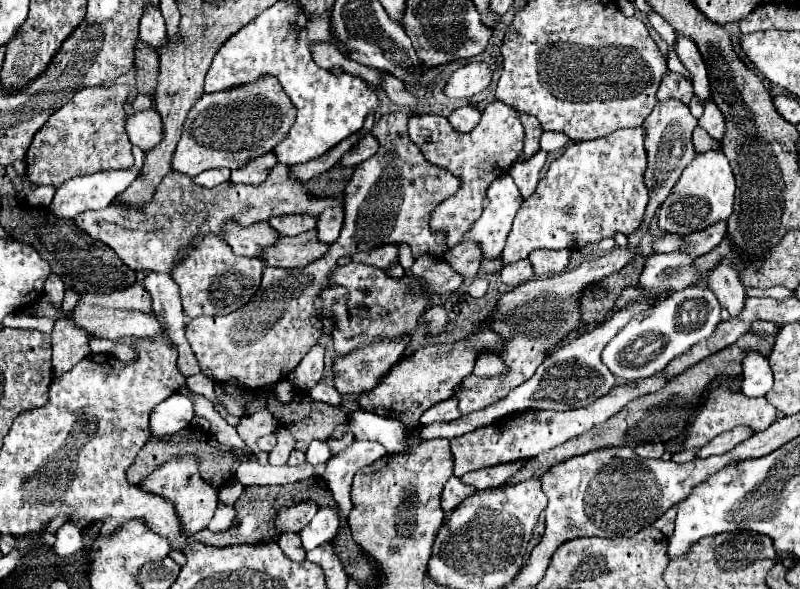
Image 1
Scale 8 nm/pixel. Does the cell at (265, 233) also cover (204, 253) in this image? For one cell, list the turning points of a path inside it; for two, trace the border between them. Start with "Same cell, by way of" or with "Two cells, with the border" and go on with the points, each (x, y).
Two cells, with the border (224, 239), (224, 241), (227, 242), (227, 244), (230, 246), (230, 249), (233, 250), (235, 254), (251, 258), (260, 258), (263, 260)

